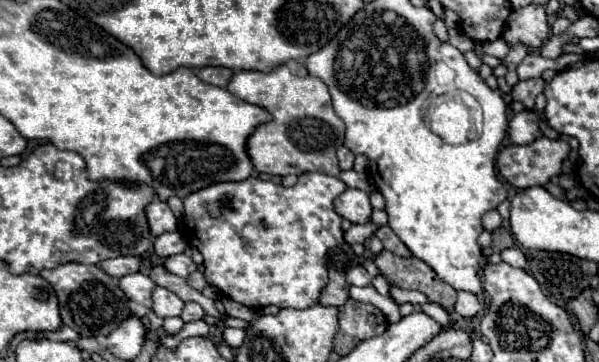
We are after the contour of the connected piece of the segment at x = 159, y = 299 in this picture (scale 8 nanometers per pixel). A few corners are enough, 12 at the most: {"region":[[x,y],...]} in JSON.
{"region":[[154,288],[152,310],[160,318],[180,316],[184,302],[170,290]]}

